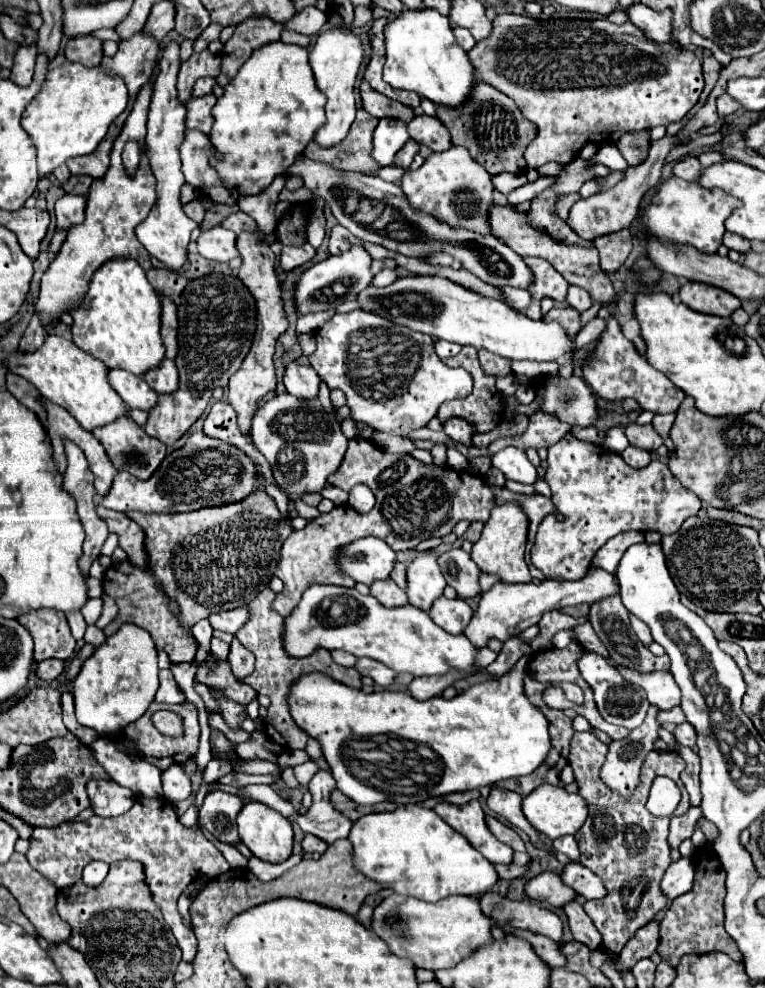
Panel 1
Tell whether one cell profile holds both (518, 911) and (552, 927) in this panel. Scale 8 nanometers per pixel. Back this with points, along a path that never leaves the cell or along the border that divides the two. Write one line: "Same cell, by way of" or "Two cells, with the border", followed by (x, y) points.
Same cell, by way of (535, 921)

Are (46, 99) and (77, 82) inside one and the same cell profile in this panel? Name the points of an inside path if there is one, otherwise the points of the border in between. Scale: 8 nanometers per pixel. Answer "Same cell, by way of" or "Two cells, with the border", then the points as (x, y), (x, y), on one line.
Same cell, by way of (63, 92)

